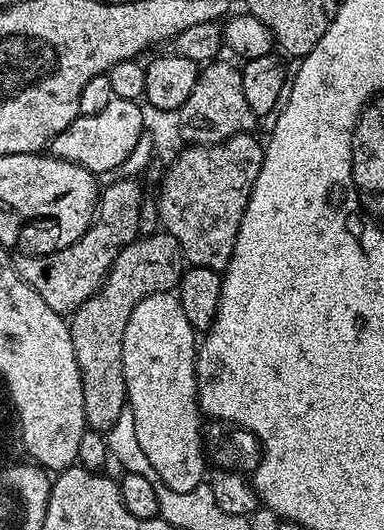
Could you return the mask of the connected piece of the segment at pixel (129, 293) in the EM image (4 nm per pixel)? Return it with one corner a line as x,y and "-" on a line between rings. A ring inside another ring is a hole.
165,233
139,237
119,253
106,280
98,292
69,316
72,349
76,353
76,365
80,369
80,381
84,389
84,417
86,426
103,433
116,425
116,417
128,406
126,382
122,376
122,342
128,317
132,309
157,291
174,291
182,279
184,256
176,237

